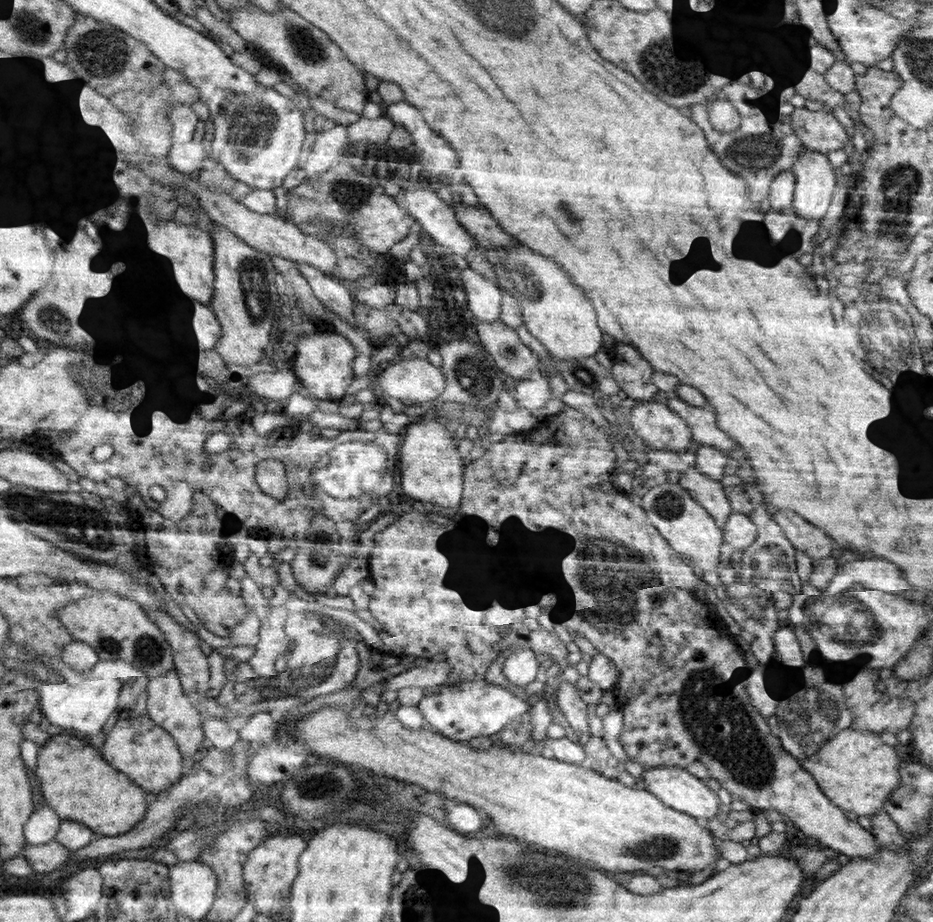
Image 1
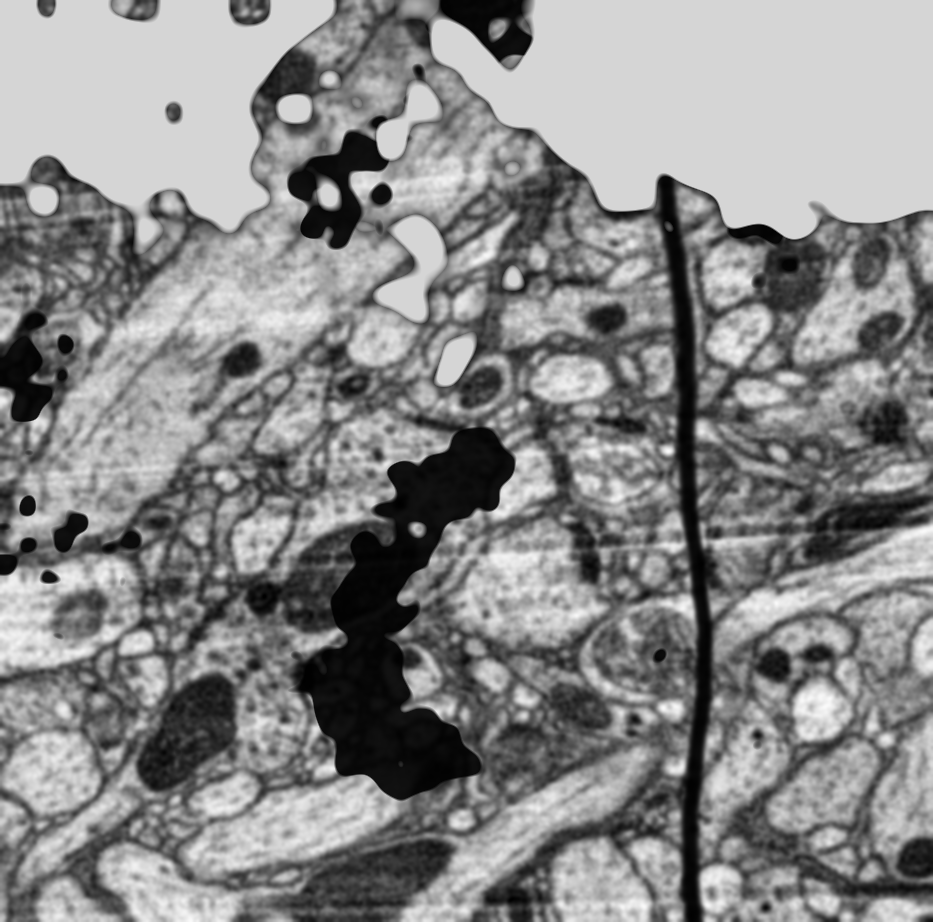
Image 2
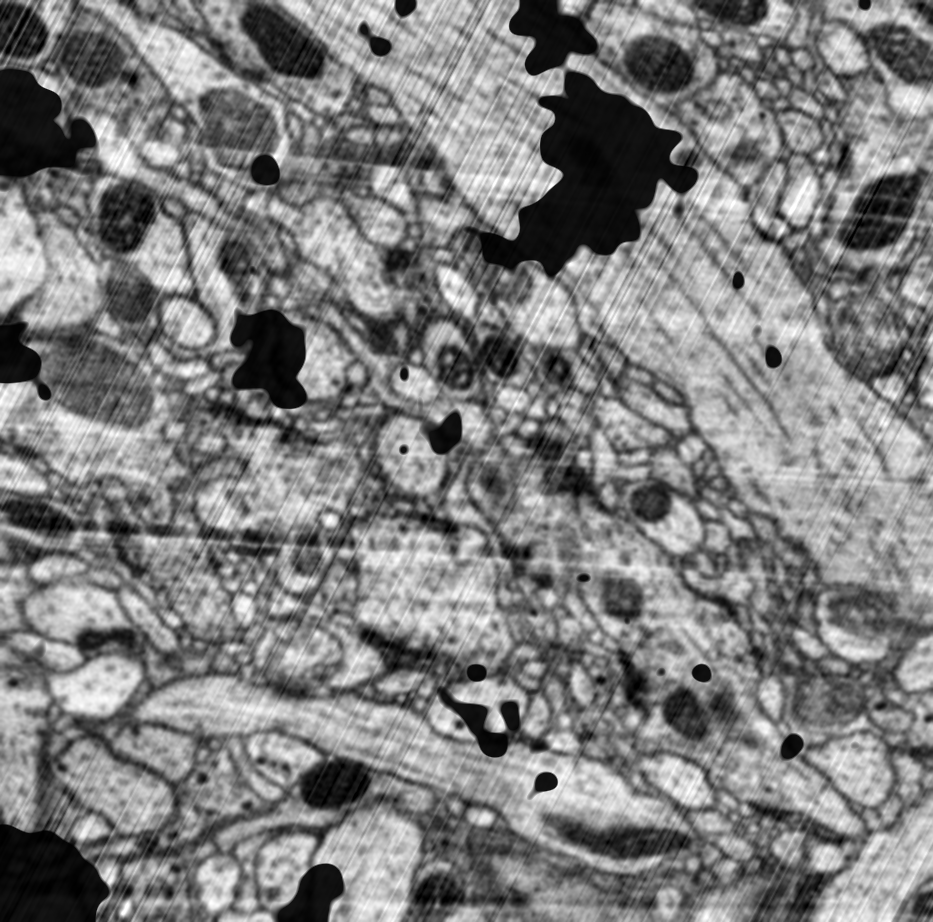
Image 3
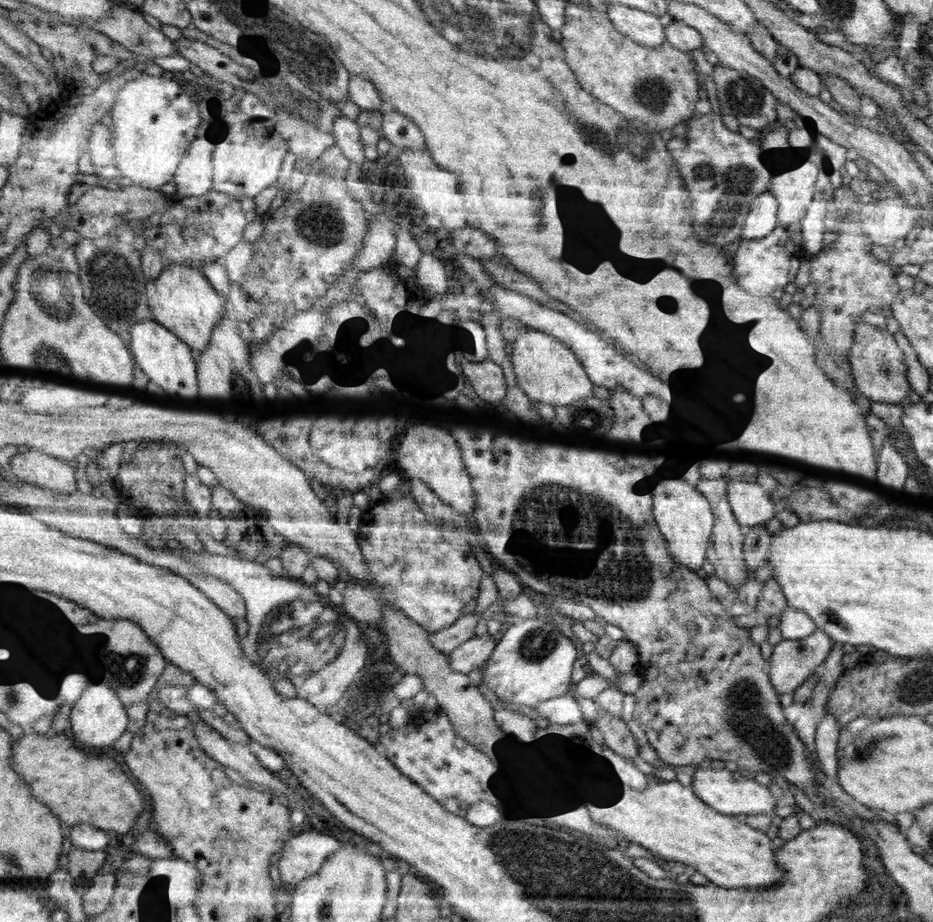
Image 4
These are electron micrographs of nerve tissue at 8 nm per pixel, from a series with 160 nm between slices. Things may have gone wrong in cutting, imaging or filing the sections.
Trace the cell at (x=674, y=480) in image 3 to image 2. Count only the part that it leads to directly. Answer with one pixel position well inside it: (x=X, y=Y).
(x=233, y=507)

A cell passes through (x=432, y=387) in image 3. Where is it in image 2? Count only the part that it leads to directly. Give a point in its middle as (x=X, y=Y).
(x=566, y=378)

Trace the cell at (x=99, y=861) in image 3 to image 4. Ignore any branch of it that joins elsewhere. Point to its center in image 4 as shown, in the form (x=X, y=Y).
(x=97, y=897)

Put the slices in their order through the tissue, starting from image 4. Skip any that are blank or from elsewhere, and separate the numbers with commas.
4, 2, 1, 3

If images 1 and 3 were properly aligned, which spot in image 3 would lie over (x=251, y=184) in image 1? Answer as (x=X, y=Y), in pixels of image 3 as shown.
(x=236, y=185)

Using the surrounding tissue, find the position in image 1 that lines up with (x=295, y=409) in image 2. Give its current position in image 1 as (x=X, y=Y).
(x=654, y=408)

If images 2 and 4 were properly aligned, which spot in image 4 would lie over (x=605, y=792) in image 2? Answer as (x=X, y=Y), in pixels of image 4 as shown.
(x=344, y=782)

